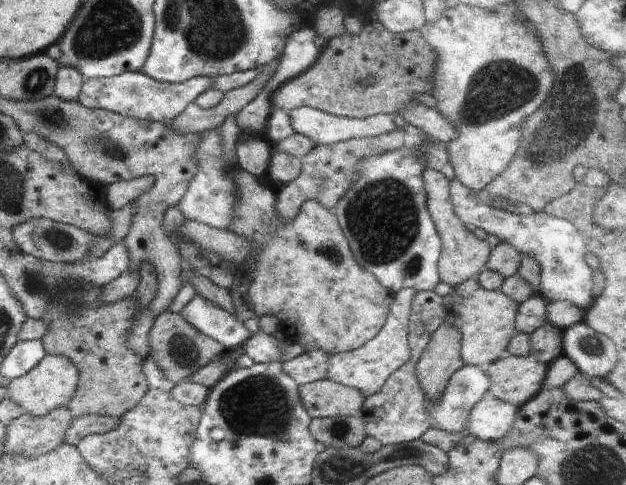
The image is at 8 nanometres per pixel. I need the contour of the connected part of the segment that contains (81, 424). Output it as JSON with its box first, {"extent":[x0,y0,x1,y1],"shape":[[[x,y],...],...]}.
{"extent":[64,415,120,446],"shape":[[[84,415],[72,419],[70,427],[66,429],[64,443],[76,446],[78,441],[86,435],[104,434],[120,425],[120,419],[111,416],[102,415]]]}

